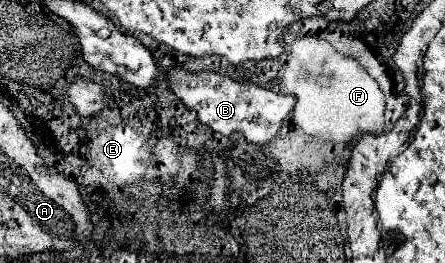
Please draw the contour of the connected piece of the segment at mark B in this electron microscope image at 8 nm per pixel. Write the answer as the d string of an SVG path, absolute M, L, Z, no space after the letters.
M173 66L169 70L161 68L161 74L167 80L171 92L189 110L195 110L205 126L223 136L231 136L231 132L241 132L253 144L267 144L269 140L273 140L281 128L283 118L293 110L295 104L293 96L277 94L251 82L237 82L227 74L217 74L213 70L187 72L179 66Z

